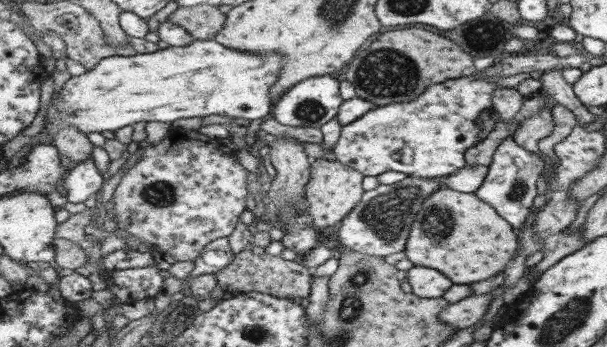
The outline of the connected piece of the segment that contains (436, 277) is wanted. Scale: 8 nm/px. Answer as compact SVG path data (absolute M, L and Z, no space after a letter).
M416 266L407 272L407 280L412 287L412 294L420 298L442 298L453 286L453 281L439 270Z

